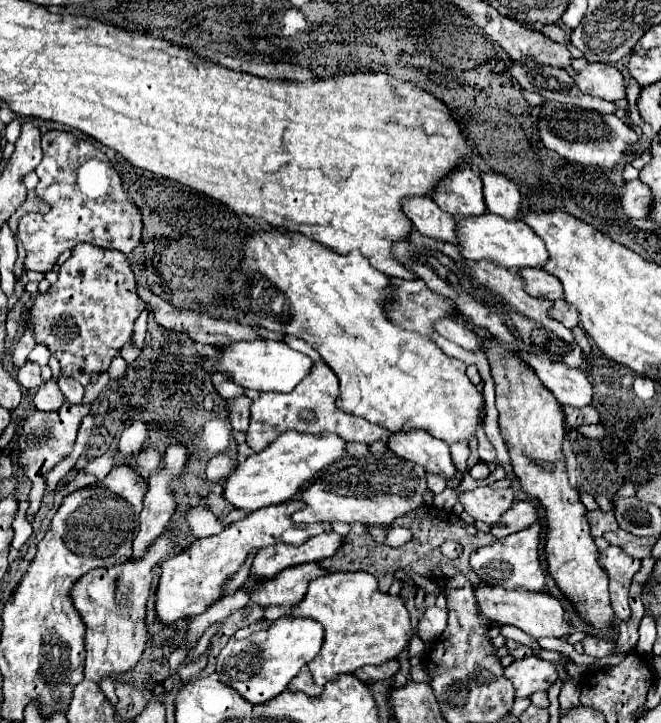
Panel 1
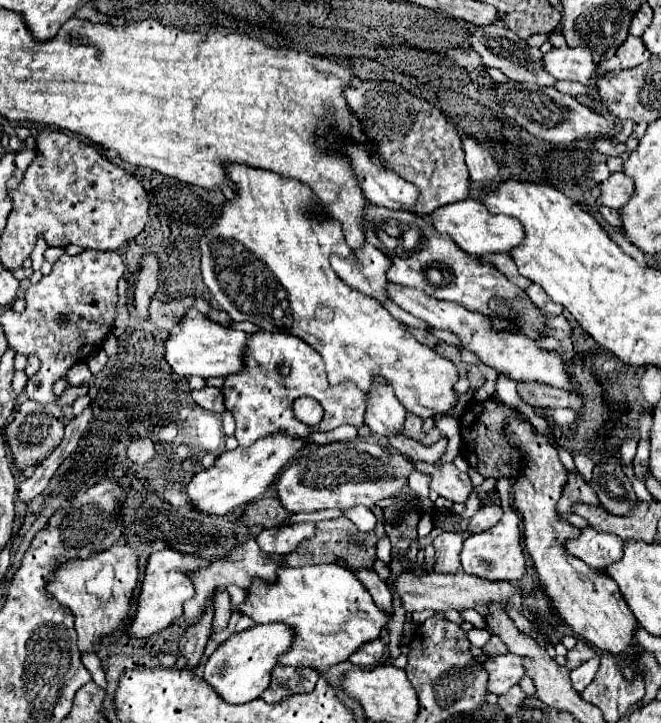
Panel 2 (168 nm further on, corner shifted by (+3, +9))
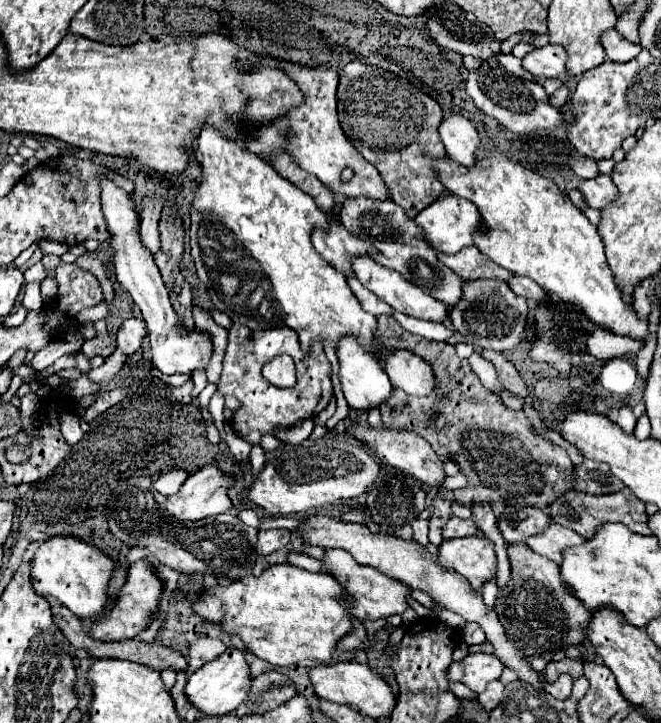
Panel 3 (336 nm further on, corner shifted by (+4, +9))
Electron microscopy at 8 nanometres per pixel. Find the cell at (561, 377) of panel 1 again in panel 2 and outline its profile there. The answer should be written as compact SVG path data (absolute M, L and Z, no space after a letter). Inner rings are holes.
M388 281L386 293L388 293L390 301L394 301L398 307L412 313L414 317L426 321L430 327L448 329L448 331L456 333L466 349L476 353L482 363L496 369L498 373L504 373L514 381L540 381L540 383L548 383L548 385L572 391L572 381L568 377L568 371L562 363L560 353L544 351L544 349L536 347L534 341L528 339L526 335L494 331L494 329L490 329L490 323L488 323L490 319L486 315L472 313L472 311L468 311L462 305L456 305L452 301L440 301L440 299L420 291L420 289L412 289L412 287L404 287L404 285Z

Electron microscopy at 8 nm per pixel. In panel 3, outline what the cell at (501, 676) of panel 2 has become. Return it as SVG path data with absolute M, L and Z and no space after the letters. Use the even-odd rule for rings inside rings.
M485 653L467 655L463 663L465 663L463 683L475 693L483 693L485 687L491 681L497 681L505 669L505 665L495 655L485 655Z

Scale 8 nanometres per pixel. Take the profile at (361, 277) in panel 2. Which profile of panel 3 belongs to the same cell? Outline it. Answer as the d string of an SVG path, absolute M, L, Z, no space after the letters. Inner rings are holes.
M331 221L327 233L323 229L315 229L311 237L313 237L315 251L345 277L355 275L351 267L355 257L377 253L375 245L351 235L339 221Z

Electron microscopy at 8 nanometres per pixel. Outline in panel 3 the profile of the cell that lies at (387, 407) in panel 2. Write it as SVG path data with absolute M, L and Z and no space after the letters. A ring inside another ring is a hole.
M345 337L341 343L339 343L339 379L341 379L341 385L343 385L343 393L345 393L345 399L349 403L351 409L357 409L359 413L367 413L369 409L373 407L379 407L393 391L393 385L387 377L387 373L383 373L381 365L375 361L375 357L371 357L371 353L367 353L365 349L359 349L359 343L353 339L353 337Z

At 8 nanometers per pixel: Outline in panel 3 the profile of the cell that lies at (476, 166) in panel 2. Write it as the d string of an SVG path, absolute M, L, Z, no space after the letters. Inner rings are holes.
M447 115L439 127L447 155L463 167L475 165L475 153L481 145L475 125L461 115Z

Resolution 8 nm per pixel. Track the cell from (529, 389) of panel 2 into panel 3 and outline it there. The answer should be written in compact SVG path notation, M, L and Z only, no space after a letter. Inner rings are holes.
M483 351L483 357L489 359L495 365L495 369L499 373L499 379L503 381L505 389L509 389L517 397L529 397L531 395L529 387L525 385L525 379L519 375L515 365L509 363L501 353L497 353L497 351Z

